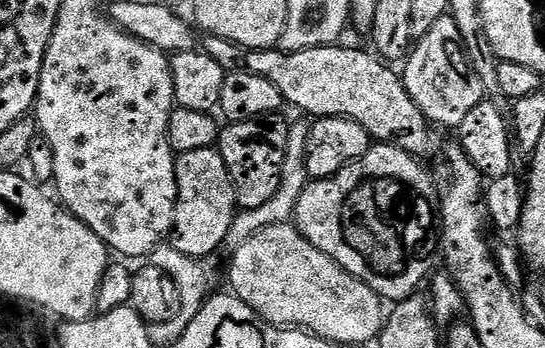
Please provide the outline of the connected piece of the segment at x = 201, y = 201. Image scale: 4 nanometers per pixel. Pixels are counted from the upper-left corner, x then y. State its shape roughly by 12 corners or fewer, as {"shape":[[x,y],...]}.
{"shape":[[216,147],[180,153],[171,246],[209,258],[237,189]]}

